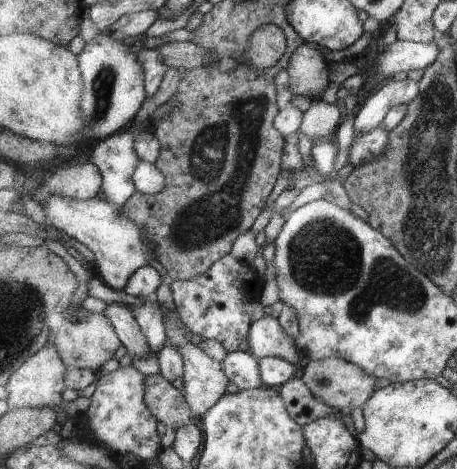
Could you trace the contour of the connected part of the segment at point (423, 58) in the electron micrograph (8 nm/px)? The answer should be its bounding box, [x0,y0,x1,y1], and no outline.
[381,39,441,77]

